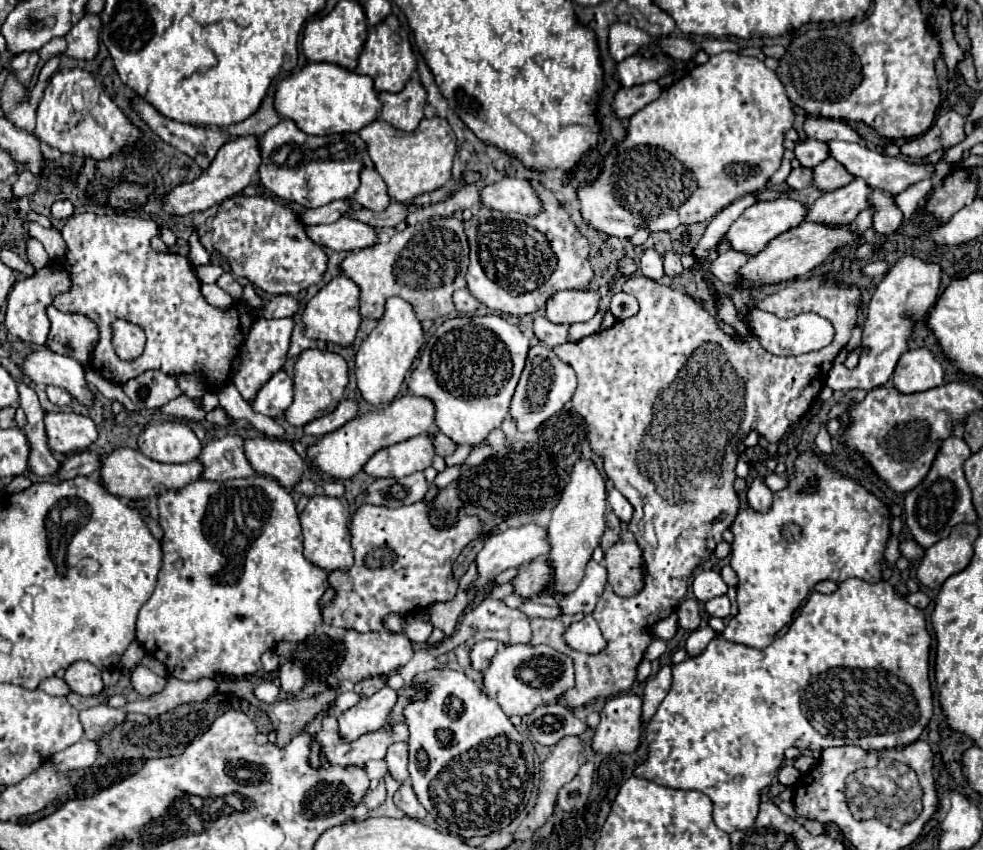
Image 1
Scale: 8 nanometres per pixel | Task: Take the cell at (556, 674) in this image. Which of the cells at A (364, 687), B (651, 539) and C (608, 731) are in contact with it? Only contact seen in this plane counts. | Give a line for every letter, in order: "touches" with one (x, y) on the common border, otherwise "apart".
A: apart
B: touches (566, 655)
C: apart

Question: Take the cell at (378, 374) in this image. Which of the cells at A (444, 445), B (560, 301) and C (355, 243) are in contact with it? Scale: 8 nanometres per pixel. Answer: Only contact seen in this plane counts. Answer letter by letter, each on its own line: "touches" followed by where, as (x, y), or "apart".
A: apart
B: apart
C: apart

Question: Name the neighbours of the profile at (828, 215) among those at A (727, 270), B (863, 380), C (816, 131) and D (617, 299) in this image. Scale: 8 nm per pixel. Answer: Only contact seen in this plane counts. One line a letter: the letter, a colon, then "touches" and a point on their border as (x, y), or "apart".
A: apart
B: apart
C: apart
D: apart

